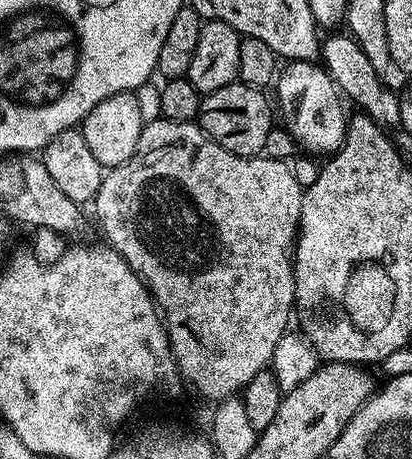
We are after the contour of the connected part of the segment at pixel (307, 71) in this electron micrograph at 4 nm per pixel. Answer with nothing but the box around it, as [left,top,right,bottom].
[274,61,346,156]

